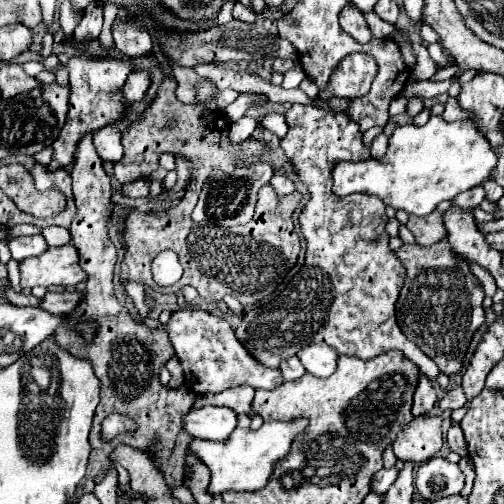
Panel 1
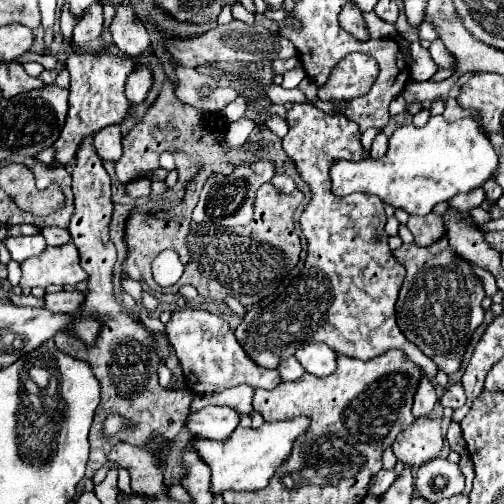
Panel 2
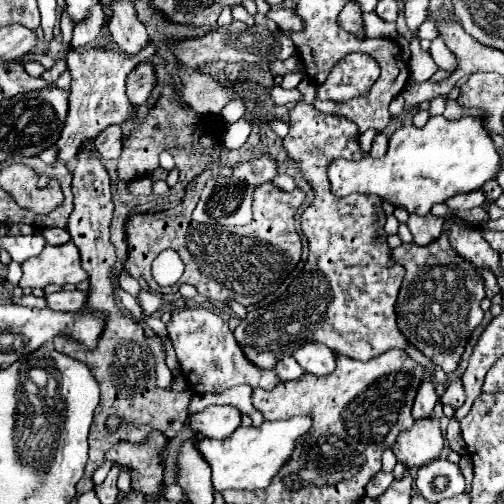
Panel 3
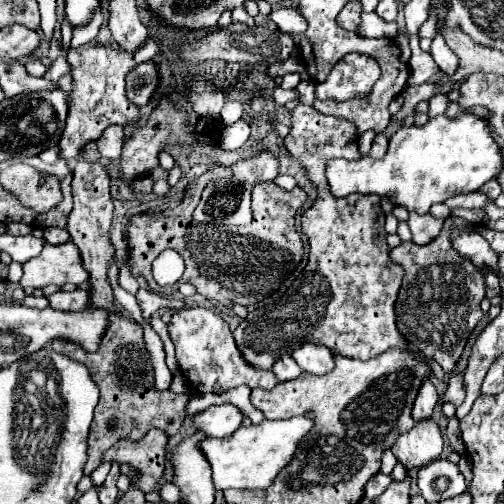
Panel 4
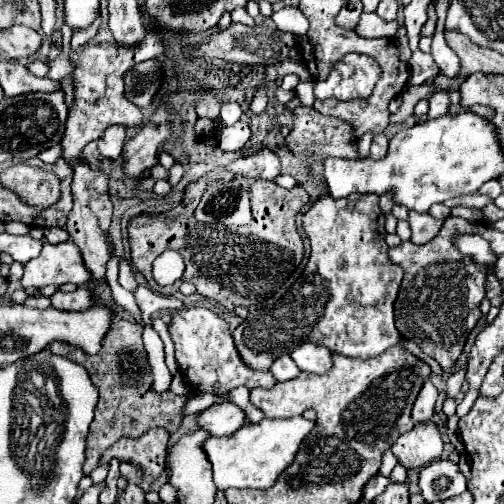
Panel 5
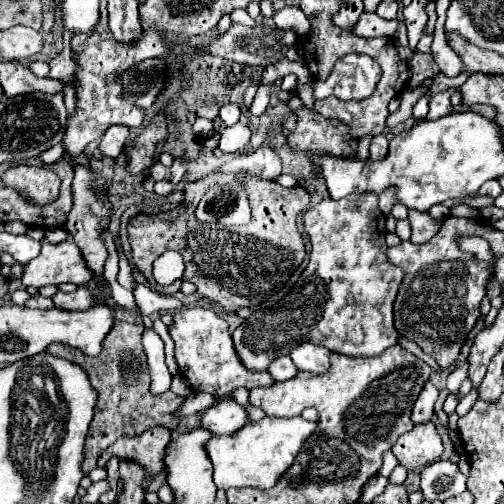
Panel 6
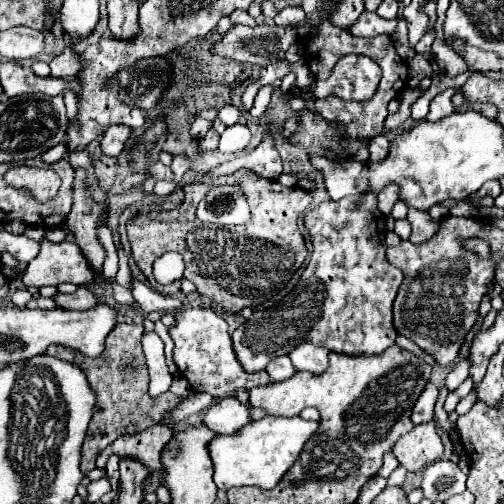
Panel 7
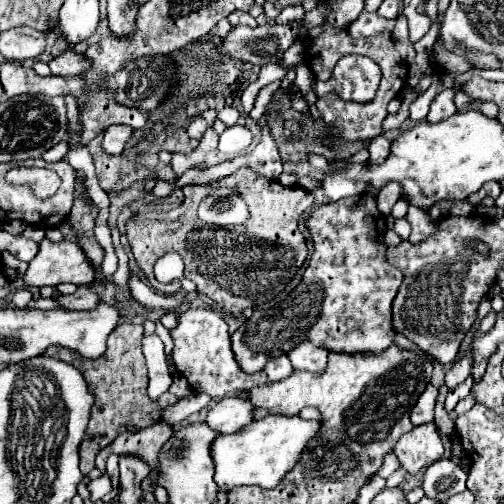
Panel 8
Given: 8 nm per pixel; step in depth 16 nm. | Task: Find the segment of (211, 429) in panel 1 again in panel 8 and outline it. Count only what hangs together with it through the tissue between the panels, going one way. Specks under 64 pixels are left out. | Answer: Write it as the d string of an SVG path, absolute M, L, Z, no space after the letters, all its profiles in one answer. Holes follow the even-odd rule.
M228 396L208 410L204 422L218 434L232 434L252 422L252 410L254 406L250 400Z

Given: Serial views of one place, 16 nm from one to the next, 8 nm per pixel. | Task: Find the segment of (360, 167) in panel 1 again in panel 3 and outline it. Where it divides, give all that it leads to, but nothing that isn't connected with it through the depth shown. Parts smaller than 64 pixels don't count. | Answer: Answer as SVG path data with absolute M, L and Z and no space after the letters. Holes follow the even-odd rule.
M432 116L422 128L398 128L390 138L388 152L380 160L372 160L370 156L358 162L334 160L328 168L328 178L334 196L348 196L352 192L376 194L396 208L426 216L434 204L482 188L484 182L496 176L498 168L500 156L478 118L464 116L450 122L444 116Z

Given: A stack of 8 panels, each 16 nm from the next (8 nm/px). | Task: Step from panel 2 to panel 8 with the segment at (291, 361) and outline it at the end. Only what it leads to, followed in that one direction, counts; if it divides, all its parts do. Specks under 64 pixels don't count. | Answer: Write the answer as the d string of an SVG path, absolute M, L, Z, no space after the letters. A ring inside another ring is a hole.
M278 356L276 360L272 360L272 364L268 364L268 368L264 368L264 372L268 374L268 378L272 382L276 382L276 380L288 378L294 372L294 368L292 368L288 356Z

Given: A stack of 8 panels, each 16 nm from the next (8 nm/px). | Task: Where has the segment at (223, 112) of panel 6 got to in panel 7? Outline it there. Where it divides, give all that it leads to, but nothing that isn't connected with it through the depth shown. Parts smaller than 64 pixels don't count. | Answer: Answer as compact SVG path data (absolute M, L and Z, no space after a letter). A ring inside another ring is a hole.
M233 104L225 105L218 112L218 118L227 126L236 124L241 116L240 110Z

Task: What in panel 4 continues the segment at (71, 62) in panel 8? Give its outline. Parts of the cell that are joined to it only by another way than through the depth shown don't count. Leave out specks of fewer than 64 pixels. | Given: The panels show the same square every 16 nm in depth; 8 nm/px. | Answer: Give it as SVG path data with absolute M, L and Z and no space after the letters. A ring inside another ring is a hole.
M66 50L54 60L52 66L44 75L44 78L57 82L60 77L65 75L66 73L70 73L70 66L68 66L68 60L66 60Z

